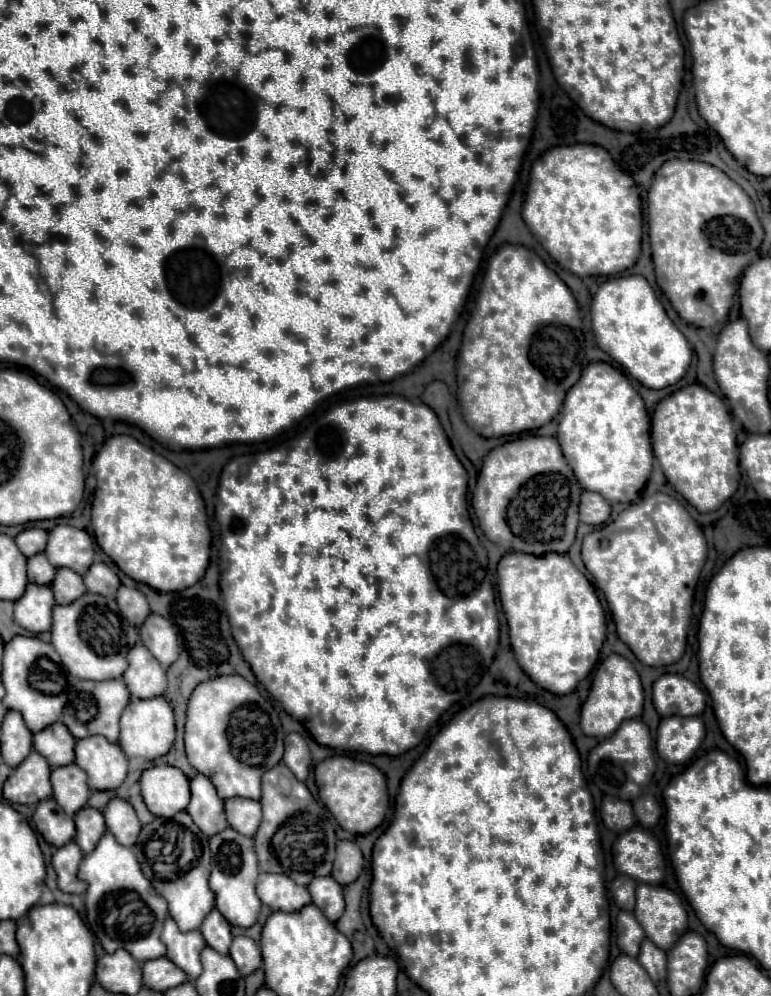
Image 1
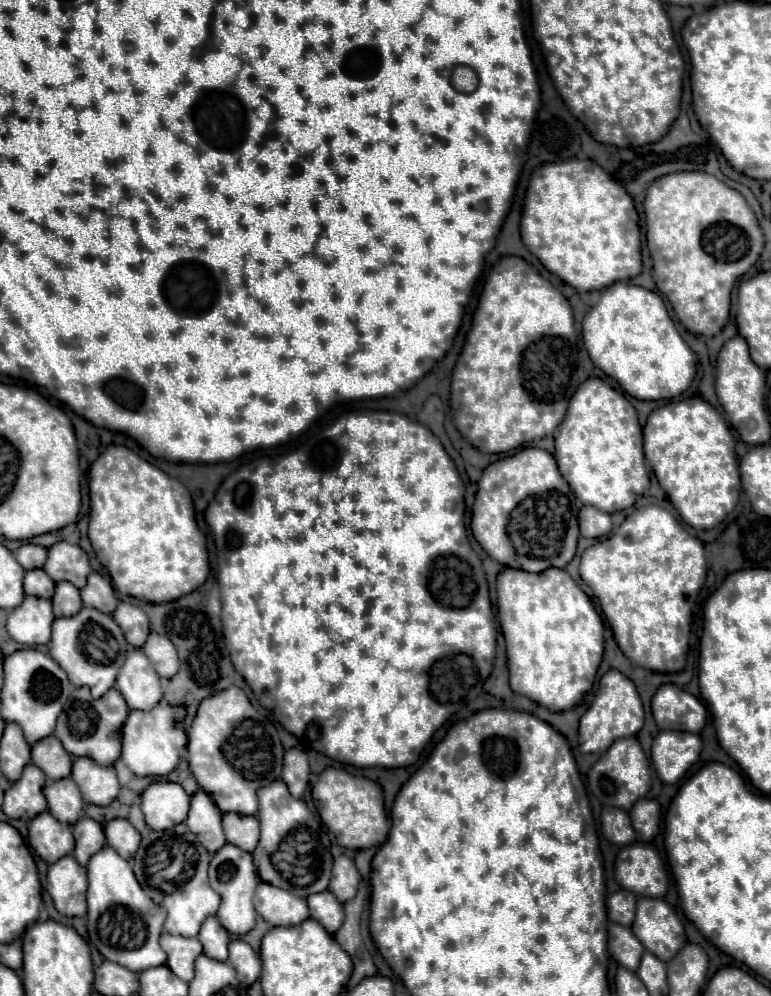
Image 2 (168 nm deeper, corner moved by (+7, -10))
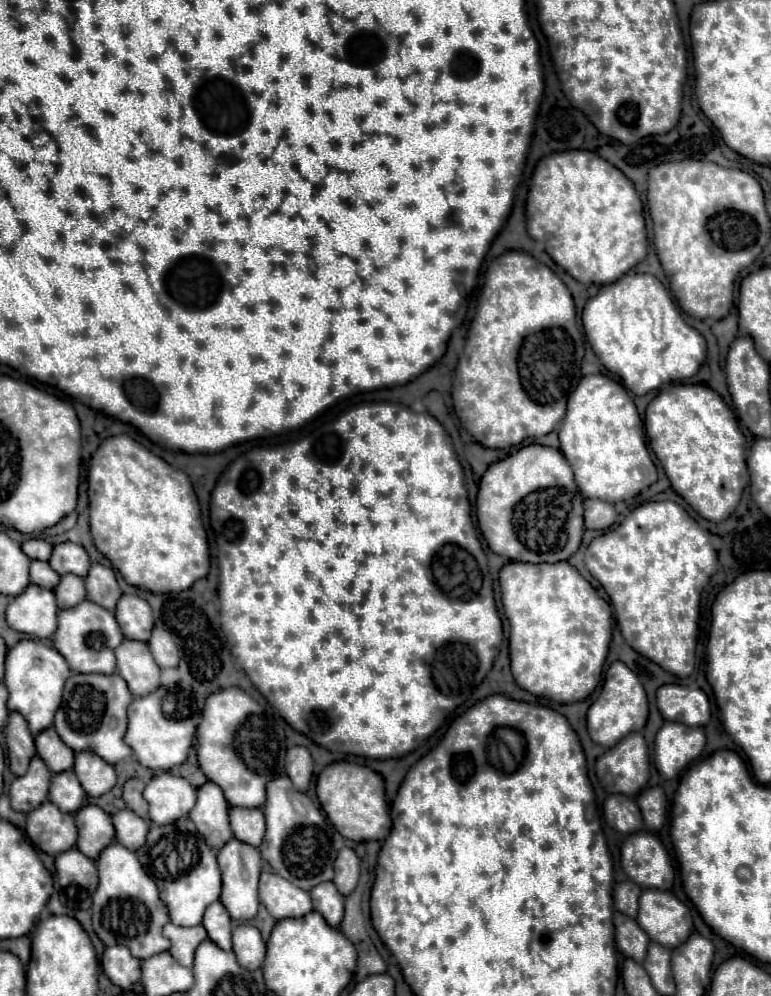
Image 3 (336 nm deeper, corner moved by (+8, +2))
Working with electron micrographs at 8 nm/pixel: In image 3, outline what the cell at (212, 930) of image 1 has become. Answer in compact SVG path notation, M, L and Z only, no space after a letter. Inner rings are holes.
M212 902L204 914L204 928L208 938L224 950L232 950L232 918L222 902Z

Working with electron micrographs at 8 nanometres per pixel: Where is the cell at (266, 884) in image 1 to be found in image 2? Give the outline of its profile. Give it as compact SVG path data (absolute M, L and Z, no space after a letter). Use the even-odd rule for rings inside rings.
M261 882L255 890L255 910L271 926L297 926L309 918L305 898L293 896L283 888Z

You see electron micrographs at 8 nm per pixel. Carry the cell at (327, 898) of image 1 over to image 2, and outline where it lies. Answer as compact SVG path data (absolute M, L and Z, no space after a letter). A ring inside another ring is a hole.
M317 892L307 898L311 918L317 920L329 934L335 934L343 924L343 904L329 892Z

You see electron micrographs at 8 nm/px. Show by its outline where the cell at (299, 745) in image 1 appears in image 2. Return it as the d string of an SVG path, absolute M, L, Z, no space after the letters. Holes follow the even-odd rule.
M289 748L283 756L283 772L281 780L289 786L293 798L301 798L309 784L309 762L307 754L299 748Z

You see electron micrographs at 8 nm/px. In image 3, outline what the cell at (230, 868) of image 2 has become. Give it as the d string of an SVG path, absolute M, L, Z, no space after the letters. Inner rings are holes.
M232 838L218 852L218 866L220 866L220 872L222 872L220 902L228 908L228 914L234 920L252 920L256 916L258 908L260 908L260 900L258 900L258 878L260 878L260 872L262 872L260 850Z

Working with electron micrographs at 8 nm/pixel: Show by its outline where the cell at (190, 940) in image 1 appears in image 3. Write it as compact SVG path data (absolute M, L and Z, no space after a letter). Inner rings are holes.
M172 922L164 926L164 936L172 942L172 948L170 948L172 956L176 956L176 960L180 960L180 964L184 966L192 966L198 944L208 938L204 926L182 928L182 926L174 926Z

